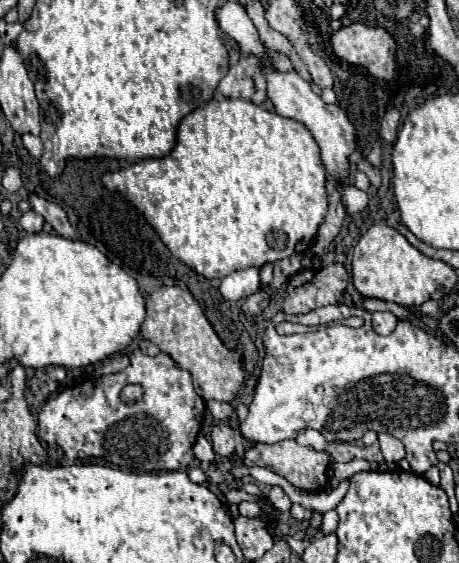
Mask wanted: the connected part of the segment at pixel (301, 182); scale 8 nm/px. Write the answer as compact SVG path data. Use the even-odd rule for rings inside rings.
M211 99L207 105L197 107L189 115L185 115L177 127L177 145L175 149L159 159L143 159L139 163L133 163L125 169L119 169L115 173L105 173L101 177L103 185L109 191L119 191L125 195L147 219L147 223L157 231L161 241L169 247L169 251L181 259L187 267L203 275L205 279L223 279L233 271L247 269L247 267L263 267L265 263L275 263L279 259L291 257L295 253L303 253L311 247L313 237L317 233L317 227L321 225L325 213L327 213L327 177L325 177L325 167L319 155L319 145L315 143L313 135L305 125L301 125L295 119L285 119L277 113L271 113L263 109L261 105L255 105L245 99Z

